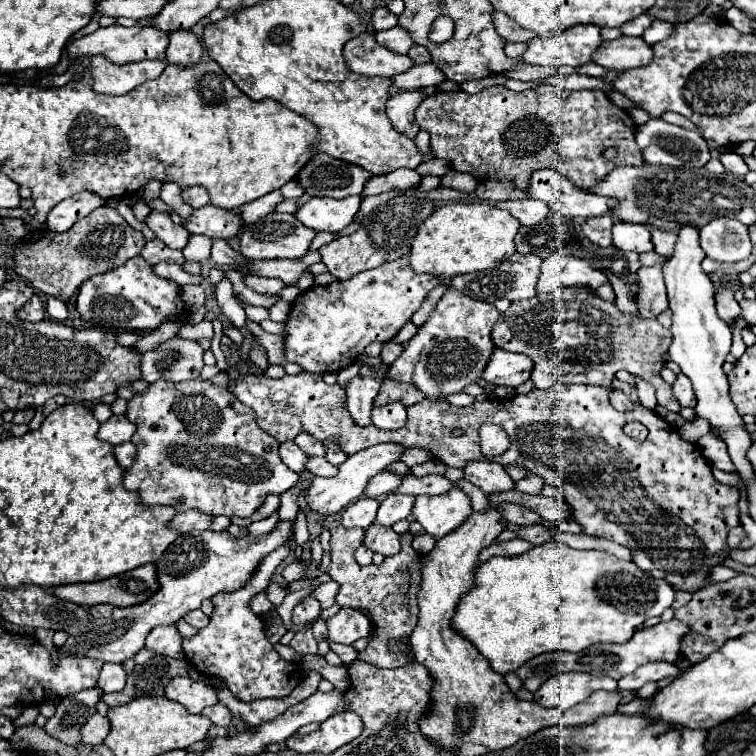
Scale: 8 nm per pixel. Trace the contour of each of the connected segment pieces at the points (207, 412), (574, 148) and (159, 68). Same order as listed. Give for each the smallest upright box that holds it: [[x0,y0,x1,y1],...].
[[124,375,300,515],[416,83,646,189],[90,55,164,95]]

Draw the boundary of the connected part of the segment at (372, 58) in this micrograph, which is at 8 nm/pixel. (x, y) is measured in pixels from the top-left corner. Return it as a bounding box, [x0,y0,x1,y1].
[344,31,414,77]

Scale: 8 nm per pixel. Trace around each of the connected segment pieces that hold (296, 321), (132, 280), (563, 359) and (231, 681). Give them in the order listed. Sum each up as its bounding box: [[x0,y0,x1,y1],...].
[[284,257,440,373],[76,257,186,331],[492,287,681,413],[182,545,304,703]]

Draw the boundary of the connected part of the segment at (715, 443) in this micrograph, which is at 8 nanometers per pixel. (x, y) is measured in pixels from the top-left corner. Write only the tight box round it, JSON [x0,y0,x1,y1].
[698,433,736,471]

